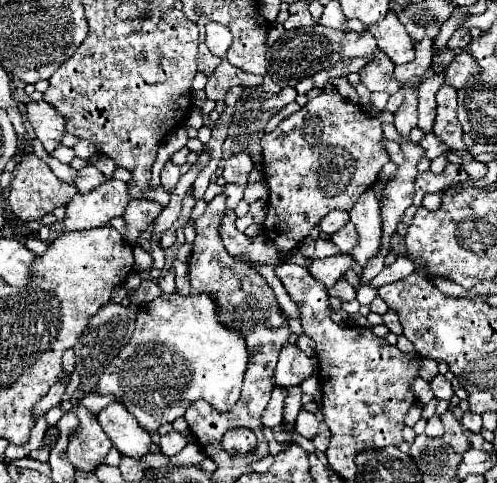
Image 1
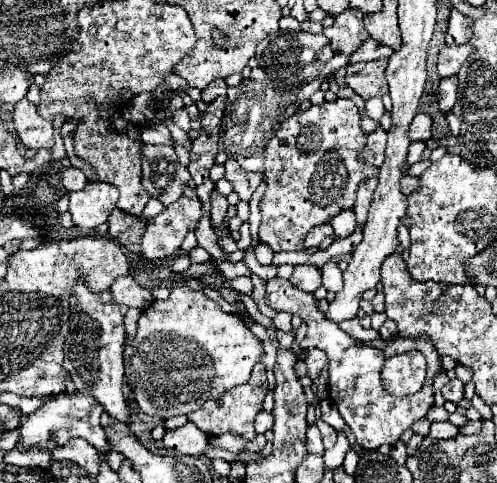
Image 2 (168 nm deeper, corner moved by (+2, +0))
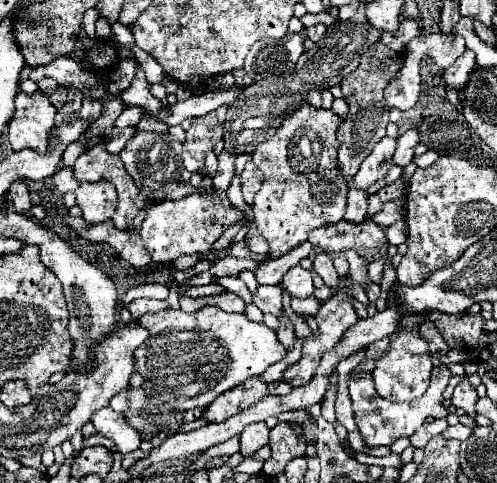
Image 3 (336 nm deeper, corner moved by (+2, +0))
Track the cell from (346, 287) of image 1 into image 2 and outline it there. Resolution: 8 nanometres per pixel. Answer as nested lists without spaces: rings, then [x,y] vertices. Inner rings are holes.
[[[328,261],[326,265],[322,265],[322,285],[326,287],[326,291],[338,293],[344,283],[342,283],[342,271],[336,265],[336,261]]]

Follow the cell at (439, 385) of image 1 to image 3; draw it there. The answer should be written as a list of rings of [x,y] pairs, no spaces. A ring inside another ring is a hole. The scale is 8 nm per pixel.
[[[464,379],[460,385],[456,385],[454,395],[452,395],[452,405],[464,409],[466,415],[470,415],[472,419],[476,419],[476,415],[478,415],[478,411],[476,411],[476,401],[478,401],[476,389],[468,383],[468,379]]]

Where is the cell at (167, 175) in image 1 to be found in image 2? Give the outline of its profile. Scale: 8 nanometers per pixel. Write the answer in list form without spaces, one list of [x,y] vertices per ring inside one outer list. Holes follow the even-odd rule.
[[[144,145],[142,183],[150,197],[156,197],[164,205],[172,205],[184,193],[190,181],[190,173],[180,165],[174,147],[170,145]]]

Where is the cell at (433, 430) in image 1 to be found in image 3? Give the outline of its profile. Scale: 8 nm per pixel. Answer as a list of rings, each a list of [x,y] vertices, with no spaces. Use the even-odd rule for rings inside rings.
[[[454,425],[454,427],[448,427],[444,433],[442,433],[444,437],[448,437],[448,439],[458,439],[458,441],[464,441],[464,439],[468,439],[470,435],[472,435],[472,429],[470,427],[466,427],[466,425]]]

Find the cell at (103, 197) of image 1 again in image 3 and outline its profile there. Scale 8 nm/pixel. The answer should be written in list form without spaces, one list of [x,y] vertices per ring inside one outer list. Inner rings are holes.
[[[106,179],[98,183],[80,183],[76,191],[76,203],[82,209],[86,223],[94,225],[108,221],[116,211],[116,189]]]

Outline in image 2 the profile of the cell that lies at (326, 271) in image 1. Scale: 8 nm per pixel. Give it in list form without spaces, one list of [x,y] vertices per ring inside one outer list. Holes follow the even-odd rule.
[[[296,265],[290,281],[302,291],[314,293],[322,285],[322,269],[316,265]]]

